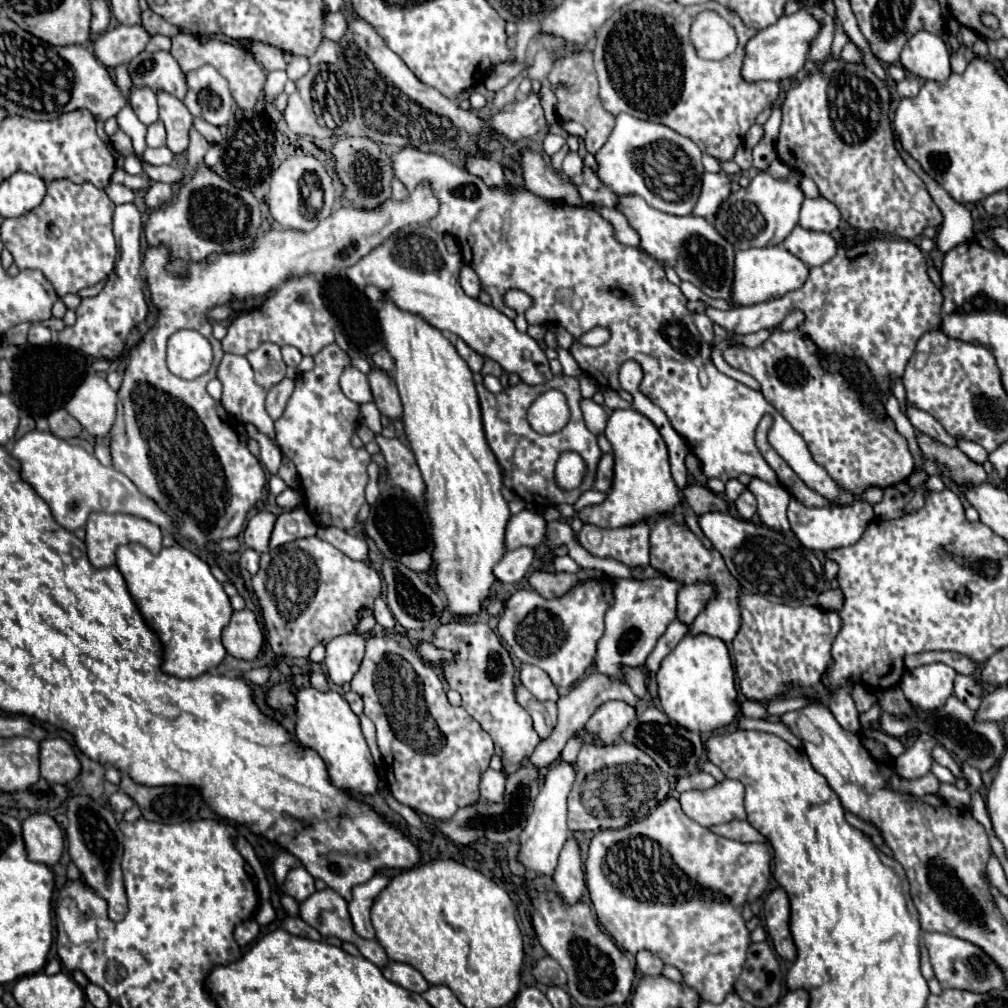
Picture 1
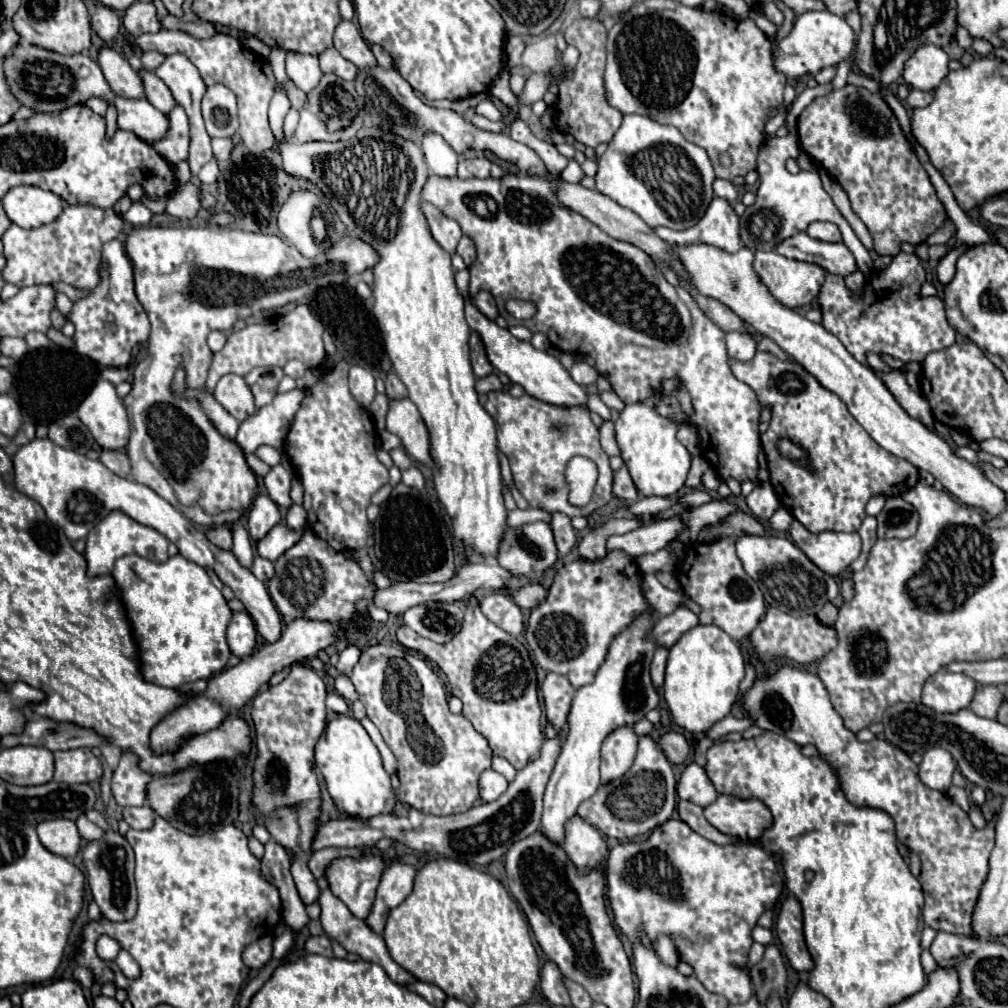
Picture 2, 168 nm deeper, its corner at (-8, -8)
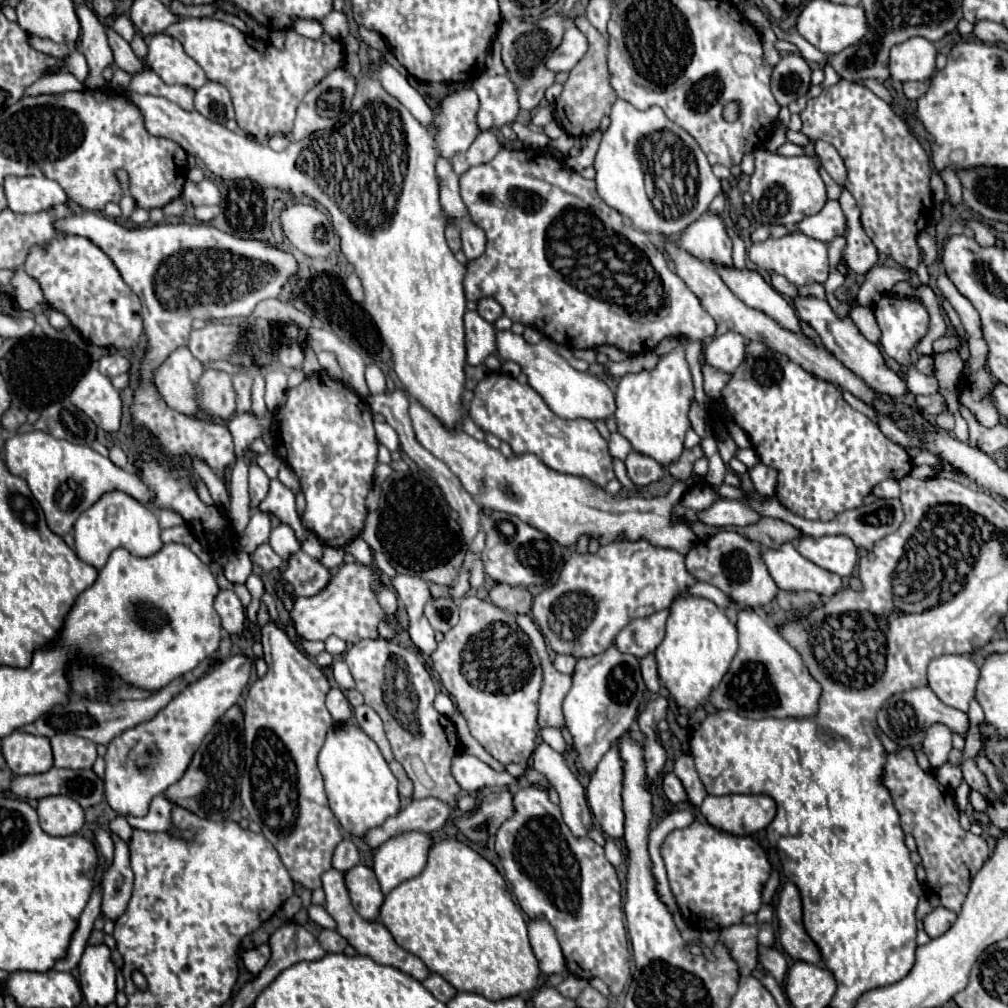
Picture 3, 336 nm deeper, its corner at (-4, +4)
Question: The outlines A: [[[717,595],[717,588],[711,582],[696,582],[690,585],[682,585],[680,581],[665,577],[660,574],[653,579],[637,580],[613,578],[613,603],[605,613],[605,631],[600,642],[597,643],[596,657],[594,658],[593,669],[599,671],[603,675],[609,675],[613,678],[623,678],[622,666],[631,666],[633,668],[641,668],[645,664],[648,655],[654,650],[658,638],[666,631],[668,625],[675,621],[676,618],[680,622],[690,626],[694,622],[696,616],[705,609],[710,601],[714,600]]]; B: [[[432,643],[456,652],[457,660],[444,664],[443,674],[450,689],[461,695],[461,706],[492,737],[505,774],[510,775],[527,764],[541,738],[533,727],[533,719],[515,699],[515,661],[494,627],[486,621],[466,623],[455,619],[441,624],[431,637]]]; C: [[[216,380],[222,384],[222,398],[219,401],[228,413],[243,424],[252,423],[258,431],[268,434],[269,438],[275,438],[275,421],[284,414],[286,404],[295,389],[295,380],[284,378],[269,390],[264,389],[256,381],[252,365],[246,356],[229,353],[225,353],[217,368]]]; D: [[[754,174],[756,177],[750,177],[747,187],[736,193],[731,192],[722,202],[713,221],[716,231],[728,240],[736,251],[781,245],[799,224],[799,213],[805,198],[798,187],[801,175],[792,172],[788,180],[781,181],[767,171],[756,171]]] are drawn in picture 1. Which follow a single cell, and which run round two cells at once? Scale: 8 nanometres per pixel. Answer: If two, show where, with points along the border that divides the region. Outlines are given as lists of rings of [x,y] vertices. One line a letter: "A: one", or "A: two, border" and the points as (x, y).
A: two, border (683, 585), (677, 593), (677, 617)
B: one
C: two, border (267, 390), (264, 396), (264, 405), (267, 414), (274, 421)
D: one

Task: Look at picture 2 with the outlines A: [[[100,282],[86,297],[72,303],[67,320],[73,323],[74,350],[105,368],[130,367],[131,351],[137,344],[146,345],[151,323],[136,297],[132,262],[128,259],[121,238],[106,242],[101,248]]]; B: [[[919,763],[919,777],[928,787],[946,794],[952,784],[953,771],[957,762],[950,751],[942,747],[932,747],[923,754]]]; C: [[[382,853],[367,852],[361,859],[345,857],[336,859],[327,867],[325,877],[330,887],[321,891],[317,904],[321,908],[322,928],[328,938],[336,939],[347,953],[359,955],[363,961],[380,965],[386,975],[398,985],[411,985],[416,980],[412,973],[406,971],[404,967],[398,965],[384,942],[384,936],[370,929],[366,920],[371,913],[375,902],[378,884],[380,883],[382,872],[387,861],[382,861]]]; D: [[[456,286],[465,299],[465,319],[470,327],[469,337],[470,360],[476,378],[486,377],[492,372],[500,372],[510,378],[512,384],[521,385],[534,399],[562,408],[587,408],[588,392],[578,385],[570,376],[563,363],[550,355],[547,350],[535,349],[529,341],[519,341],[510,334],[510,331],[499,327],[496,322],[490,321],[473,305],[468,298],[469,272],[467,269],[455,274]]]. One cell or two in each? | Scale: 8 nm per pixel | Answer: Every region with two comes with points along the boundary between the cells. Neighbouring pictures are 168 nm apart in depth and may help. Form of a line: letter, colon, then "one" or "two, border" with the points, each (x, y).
A: one
B: one
C: two, border (328, 888), (355, 916), (364, 919)
D: two, border (471, 330), (475, 330), (478, 333), (484, 345), (487, 360), (496, 371)

